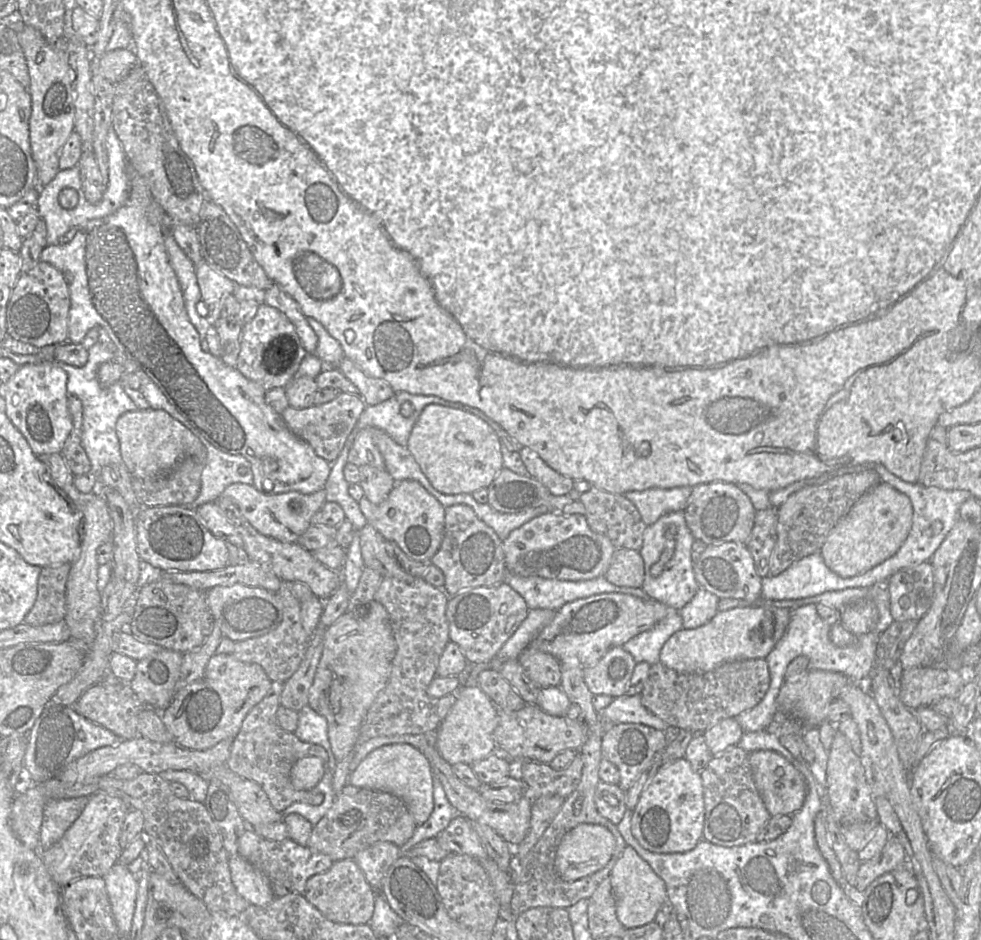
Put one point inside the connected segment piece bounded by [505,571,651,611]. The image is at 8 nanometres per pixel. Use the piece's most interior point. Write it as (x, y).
(539, 593)

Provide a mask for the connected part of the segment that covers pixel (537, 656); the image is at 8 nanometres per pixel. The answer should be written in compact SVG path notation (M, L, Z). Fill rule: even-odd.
M530 645L518 657L527 676L540 688L561 684L560 662L551 654Z

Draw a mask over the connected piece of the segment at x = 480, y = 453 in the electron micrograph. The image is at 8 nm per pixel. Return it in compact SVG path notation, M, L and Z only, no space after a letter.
M439 404L424 407L413 426L407 449L432 486L444 494L472 494L487 488L503 468L495 431L474 414Z

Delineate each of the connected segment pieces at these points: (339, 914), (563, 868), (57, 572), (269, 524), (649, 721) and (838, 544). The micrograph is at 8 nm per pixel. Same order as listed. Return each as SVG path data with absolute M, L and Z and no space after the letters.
M353 859L336 861L327 871L310 877L303 895L328 920L336 923L369 924L374 912L375 891Z
M579 824L562 838L556 852L555 868L566 882L574 882L601 870L611 859L613 834L597 824Z
M71 563L44 567L38 579L37 599L23 623L41 626L64 620L66 615L66 583Z
M234 483L226 487L221 494L231 500L244 518L261 534L281 542L296 543L299 537L311 525L313 515L326 502L325 488L312 494L289 491L280 494L265 494L253 485Z
M640 694L614 698L608 707L599 712L599 717L610 724L643 724L664 732L669 726L643 706Z
M878 483L863 494L828 534L820 554L825 565L841 578L850 578L892 557L906 540L912 525L909 497L892 486Z

